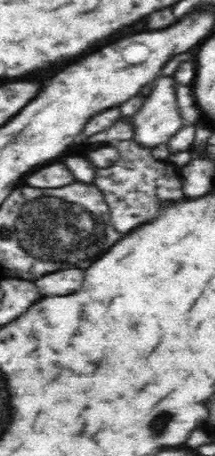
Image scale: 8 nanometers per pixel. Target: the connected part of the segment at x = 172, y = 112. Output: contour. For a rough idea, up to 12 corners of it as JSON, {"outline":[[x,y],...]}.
{"outline":[[160,75],[151,97],[131,117],[145,149],[165,145],[188,125]]}

